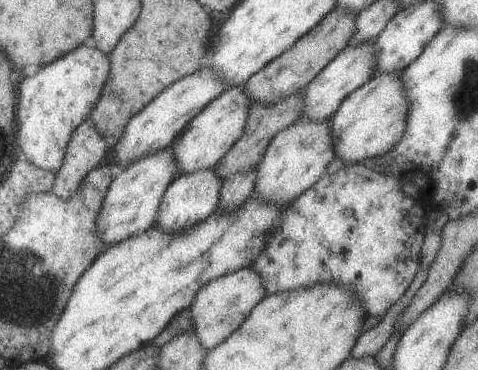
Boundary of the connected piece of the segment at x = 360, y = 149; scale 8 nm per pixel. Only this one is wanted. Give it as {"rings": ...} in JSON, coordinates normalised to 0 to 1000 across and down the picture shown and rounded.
{"rings":[[[841,192],[785,197],[764,230],[718,270],[690,322],[703,422],[718,424],[726,441],[745,443],[768,427],[805,419],[839,381],[858,286]]]}

